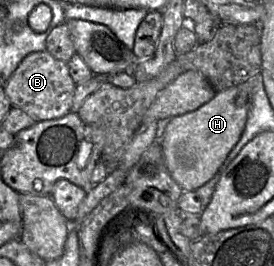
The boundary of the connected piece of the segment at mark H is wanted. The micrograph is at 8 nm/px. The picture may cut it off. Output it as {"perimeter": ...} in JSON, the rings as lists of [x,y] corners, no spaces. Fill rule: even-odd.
{"perimeter":[[[248,80],[217,91],[210,101],[198,109],[172,117],[161,138],[156,139],[161,145],[164,163],[169,174],[183,191],[195,191],[208,182],[217,173],[229,151],[240,139],[251,102],[251,83],[247,82]]]}

